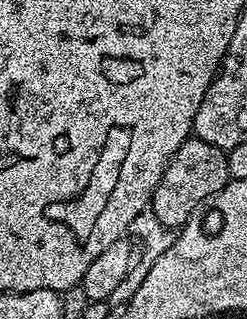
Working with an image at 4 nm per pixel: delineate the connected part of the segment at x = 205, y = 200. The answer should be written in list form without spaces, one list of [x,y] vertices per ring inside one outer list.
[[[190,138],[175,150],[167,170],[163,170],[163,178],[159,178],[159,186],[151,201],[151,209],[155,216],[167,226],[179,230],[193,216],[198,215],[200,204],[208,205],[229,185],[226,149],[211,146],[211,142],[203,142]]]

